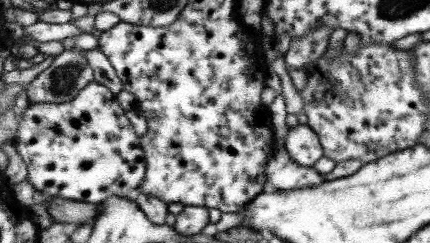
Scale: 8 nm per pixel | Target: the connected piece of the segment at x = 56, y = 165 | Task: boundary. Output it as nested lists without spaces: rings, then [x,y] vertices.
[[[98,80],[90,83],[76,99],[68,103],[31,105],[19,124],[16,147],[29,165],[29,181],[47,195],[102,204],[110,197],[128,197],[146,179],[149,161],[143,136],[138,135],[136,127],[126,115],[126,109],[120,105],[112,89]]]

